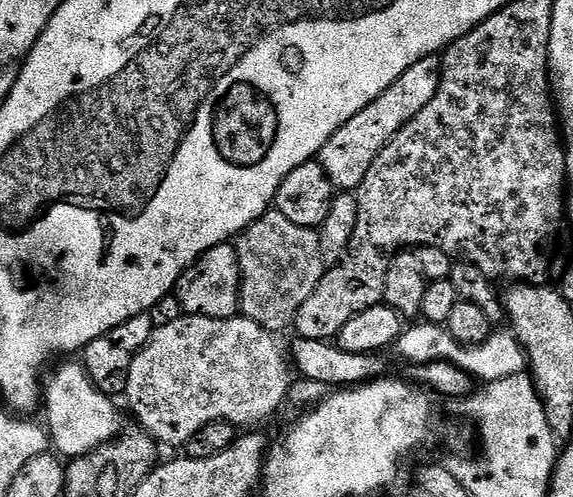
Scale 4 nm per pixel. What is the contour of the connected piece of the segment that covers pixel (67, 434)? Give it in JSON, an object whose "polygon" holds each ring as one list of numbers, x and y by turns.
{"polygon":[[80,362,59,368,43,387,43,412,49,418,47,431,56,454,61,457,87,455,101,444,117,438,122,427,113,403,116,402,93,384]]}

